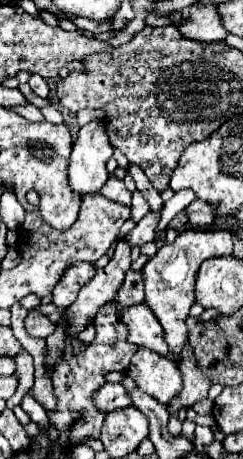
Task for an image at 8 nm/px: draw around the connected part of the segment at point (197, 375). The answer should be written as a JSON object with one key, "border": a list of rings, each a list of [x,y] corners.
{"border":[[[188,346],[188,352],[186,352],[186,356],[182,356],[178,366],[182,372],[182,390],[168,404],[170,416],[180,412],[182,408],[196,404],[198,400],[206,398],[208,388],[210,388],[210,380],[206,380],[206,376],[202,376],[202,372],[198,372],[194,352],[190,346]]]}

